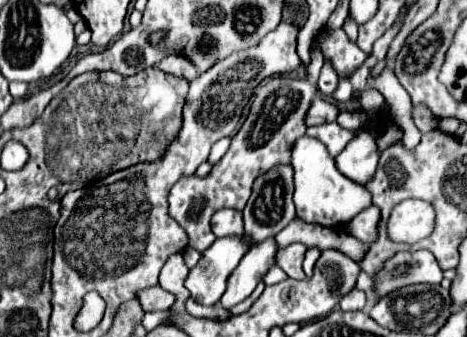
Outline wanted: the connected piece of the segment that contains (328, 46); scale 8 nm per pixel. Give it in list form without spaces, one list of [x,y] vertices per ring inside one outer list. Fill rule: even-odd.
[[[328,29],[324,33],[316,33],[312,47],[314,45],[318,45],[326,63],[336,69],[338,77],[350,77],[368,59],[368,53],[360,51],[360,47],[348,39],[344,29]]]

